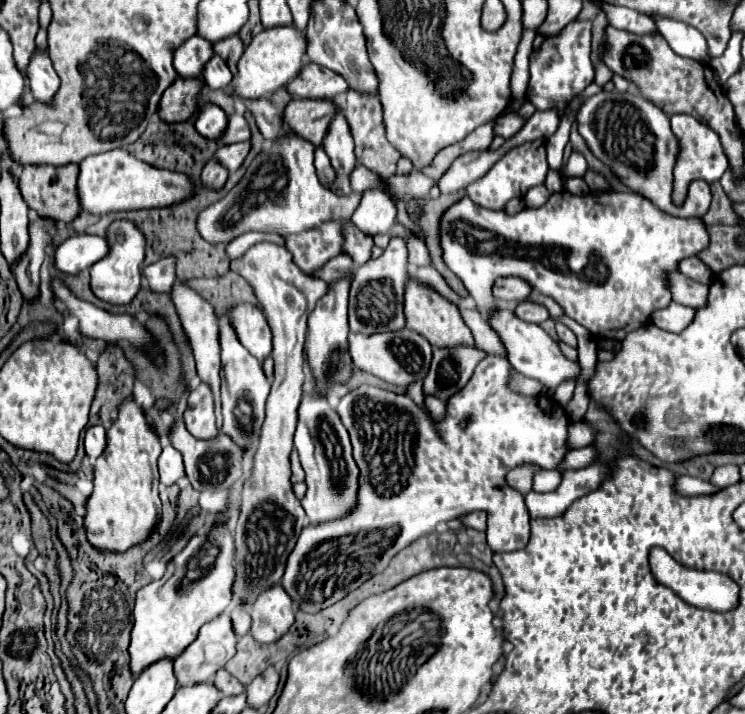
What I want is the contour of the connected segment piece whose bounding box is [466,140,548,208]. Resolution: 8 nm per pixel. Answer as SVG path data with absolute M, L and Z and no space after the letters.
M534 140L532 144L522 144L520 148L514 148L514 152L508 152L508 156L504 156L502 160L498 160L486 176L482 176L480 180L472 182L466 186L466 194L472 202L486 206L486 208L504 208L508 204L508 200L516 198L516 196L524 196L532 186L544 184L548 172L548 164L546 164L546 148L542 144L542 140Z

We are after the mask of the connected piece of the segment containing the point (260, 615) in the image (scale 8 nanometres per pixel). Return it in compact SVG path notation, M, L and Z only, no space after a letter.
M280 584L264 592L252 606L252 638L256 644L270 644L280 640L294 624L292 600Z

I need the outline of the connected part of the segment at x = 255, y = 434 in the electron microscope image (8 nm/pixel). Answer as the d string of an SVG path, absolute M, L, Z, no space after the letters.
M228 320L222 322L220 328L220 344L222 344L222 416L224 416L224 426L222 432L232 438L234 444L244 448L246 454L254 456L260 440L260 430L264 424L264 408L266 408L266 398L270 394L270 382L266 380L260 362L246 352L246 348L236 340L232 332L232 324Z

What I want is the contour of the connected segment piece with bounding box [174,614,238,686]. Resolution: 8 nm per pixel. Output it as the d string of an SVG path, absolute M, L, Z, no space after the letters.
M222 614L216 620L204 624L204 628L200 628L198 638L174 660L174 676L178 680L178 686L186 686L186 684L200 684L210 680L220 668L224 668L224 664L234 656L236 652L236 642L238 636L232 630L232 620L230 616Z

